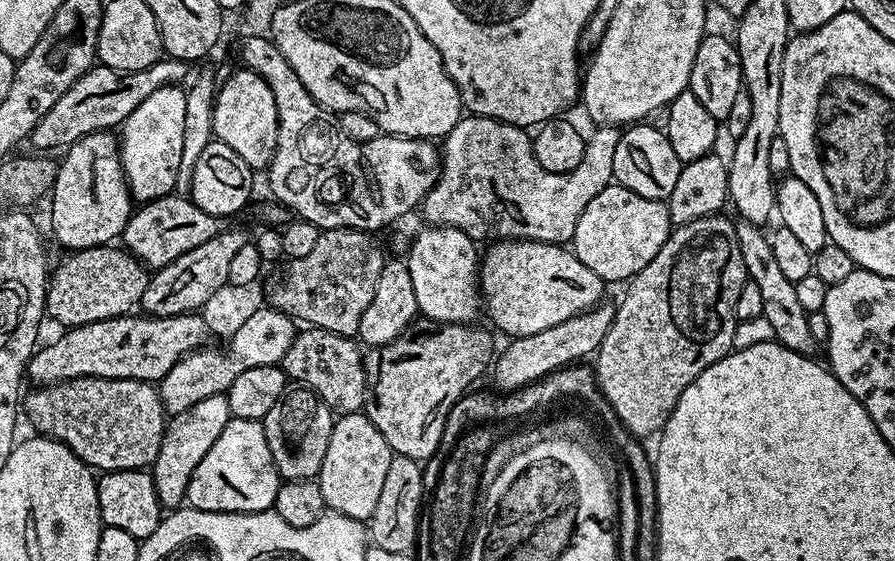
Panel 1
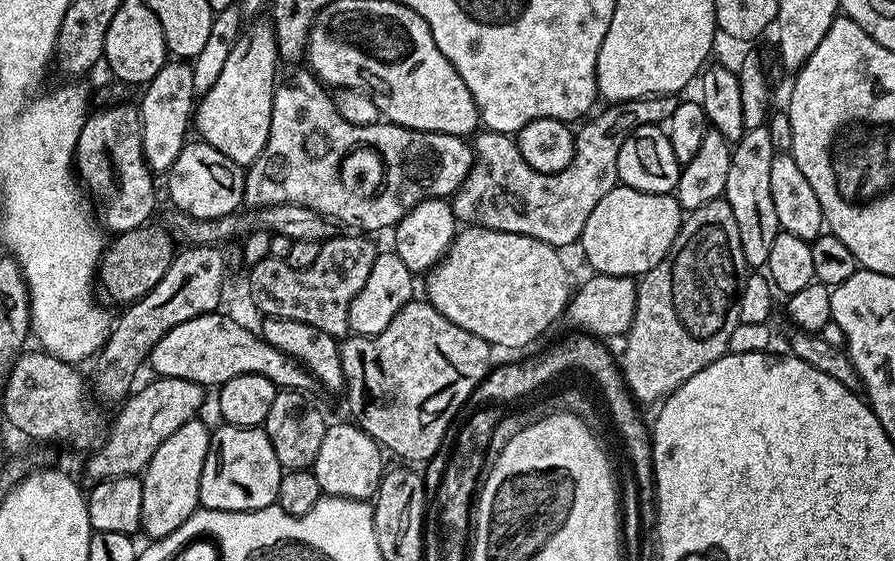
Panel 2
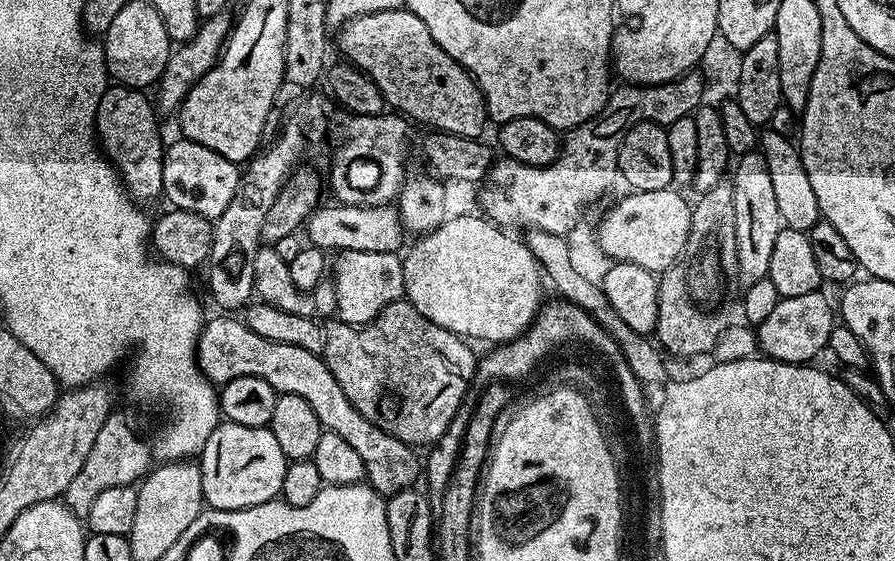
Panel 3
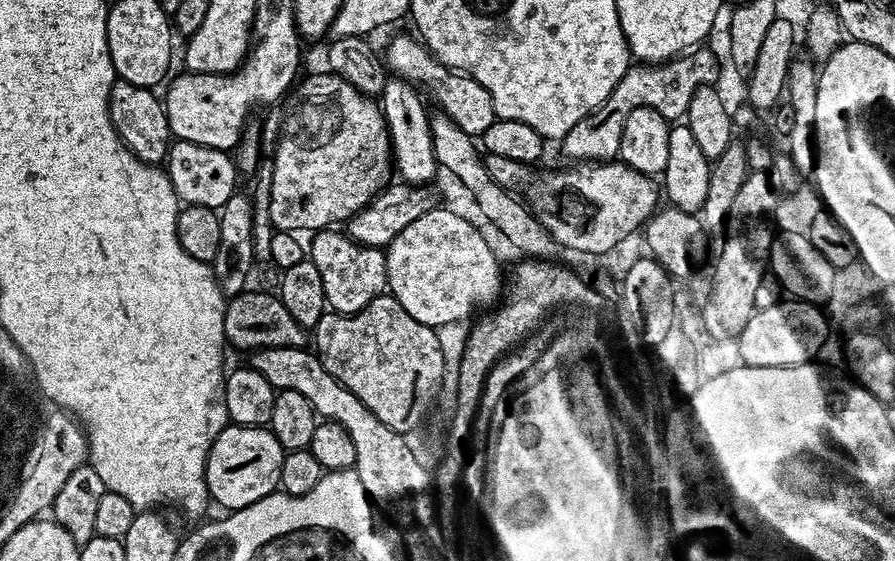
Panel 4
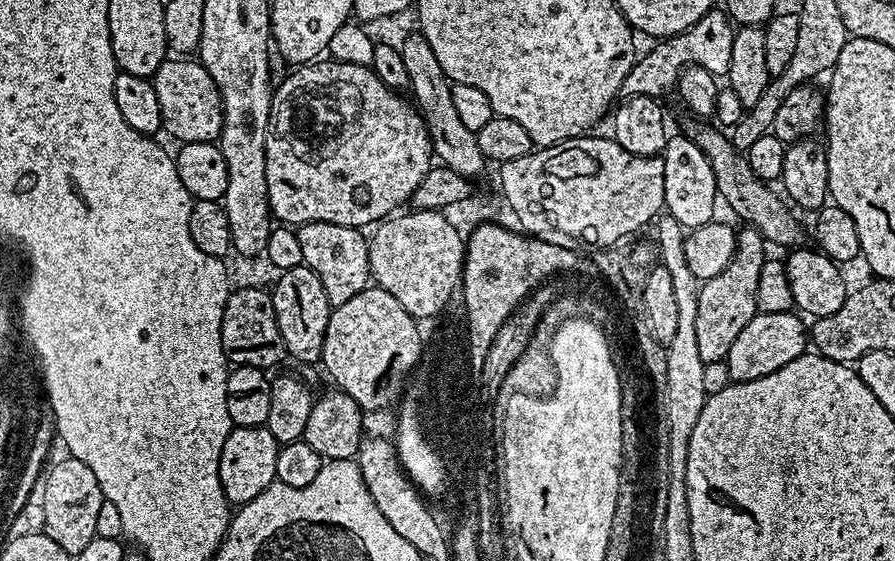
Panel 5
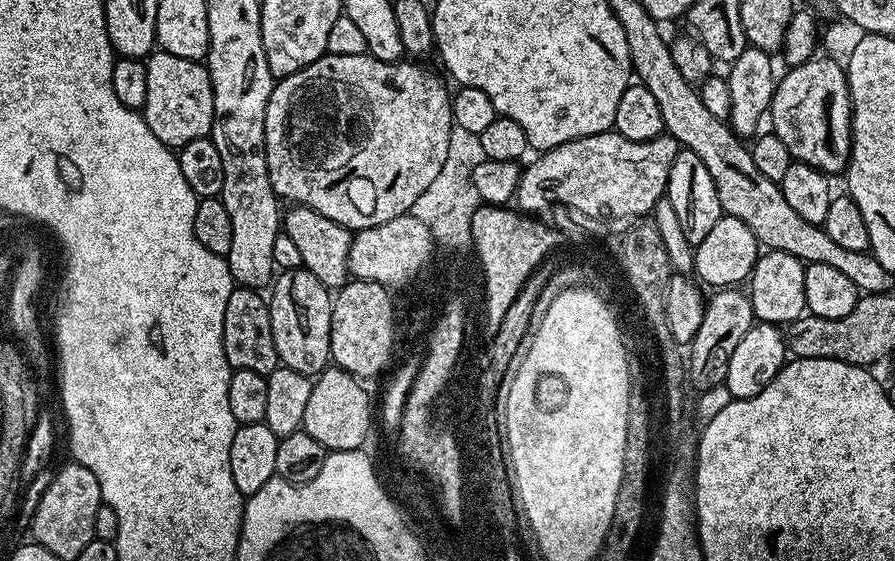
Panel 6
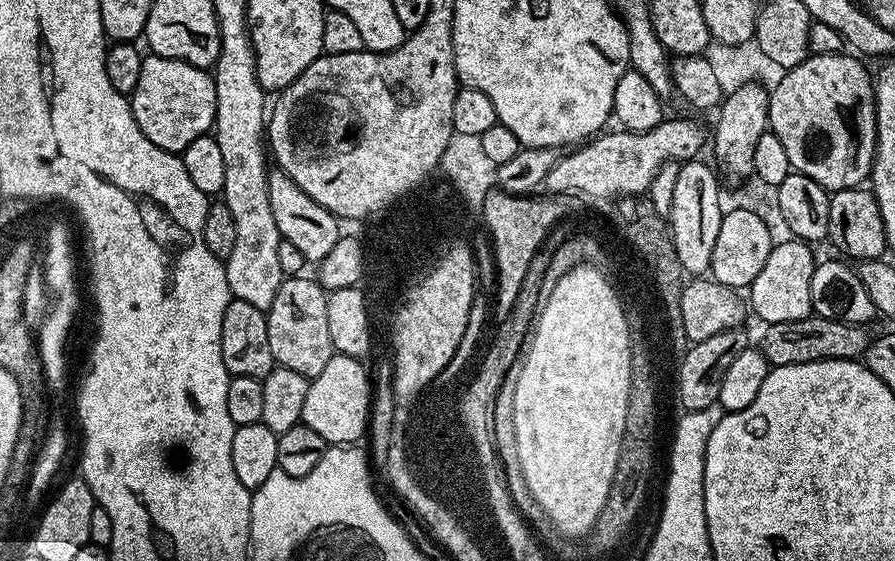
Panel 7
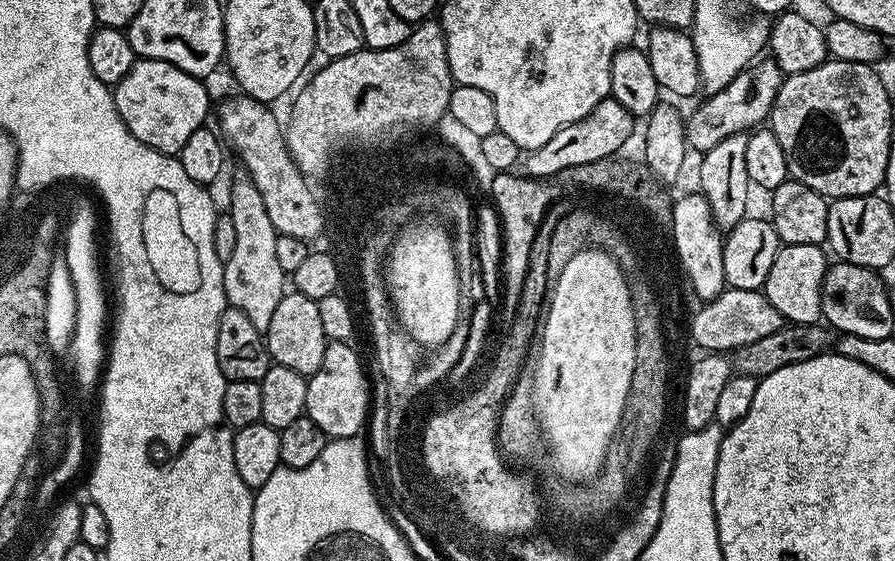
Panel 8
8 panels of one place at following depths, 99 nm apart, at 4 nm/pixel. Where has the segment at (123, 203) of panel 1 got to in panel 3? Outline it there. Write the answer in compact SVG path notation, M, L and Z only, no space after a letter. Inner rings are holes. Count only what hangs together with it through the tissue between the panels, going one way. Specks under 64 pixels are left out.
M113 83L102 94L96 111L96 138L133 200L145 202L159 197L164 190L162 170L164 169L165 141L160 141L160 124L156 112L139 88Z

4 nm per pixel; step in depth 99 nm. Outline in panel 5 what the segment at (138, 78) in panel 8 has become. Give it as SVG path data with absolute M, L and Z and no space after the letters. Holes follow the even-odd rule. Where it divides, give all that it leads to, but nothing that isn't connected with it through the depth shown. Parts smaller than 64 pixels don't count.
M166 58L151 82L158 94L158 110L162 110L165 133L168 131L180 144L219 141L224 125L224 103L214 78L210 78L203 64L192 58Z

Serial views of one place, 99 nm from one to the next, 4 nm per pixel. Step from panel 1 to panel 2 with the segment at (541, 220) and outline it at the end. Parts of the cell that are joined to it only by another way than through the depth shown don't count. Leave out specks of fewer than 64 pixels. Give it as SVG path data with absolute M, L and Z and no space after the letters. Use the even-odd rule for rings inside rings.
M669 94L667 96L643 96L637 100L622 100L619 102L612 102L607 105L601 116L593 115L587 122L589 124L581 123L576 132L576 153L570 162L570 166L566 166L566 170L562 170L558 174L538 174L530 166L526 166L526 158L522 158L522 154L518 150L515 139L507 132L489 132L487 130L480 130L474 136L474 155L472 157L472 169L470 174L466 174L466 178L462 182L462 186L451 197L450 203L452 206L452 213L456 215L457 221L461 225L471 226L474 228L489 228L490 230L498 230L499 232L509 232L510 234L522 234L530 238L538 238L542 242L551 244L557 250L564 250L567 244L575 245L579 241L582 234L582 226L586 226L586 218L590 218L590 210L594 210L594 206L598 206L598 202L602 202L602 198L606 198L606 194L610 194L612 188L617 187L618 181L616 179L616 155L622 146L624 139L630 135L634 130L638 130L647 124L655 124L657 126L663 125L670 118L670 114L674 114L678 100L675 95Z

